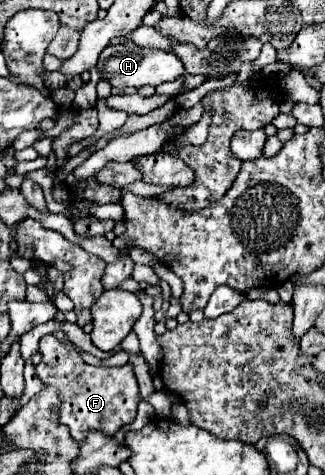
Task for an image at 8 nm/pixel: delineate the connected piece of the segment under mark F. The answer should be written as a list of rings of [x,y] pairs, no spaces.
[[[51,334],[41,338],[39,350],[43,354],[43,360],[35,368],[37,376],[41,382],[57,388],[61,400],[59,422],[71,430],[71,436],[77,442],[83,442],[89,430],[101,430],[107,436],[113,436],[121,426],[135,420],[141,396],[131,364],[125,364],[121,368],[89,366],[83,362],[75,346],[65,346]]]

